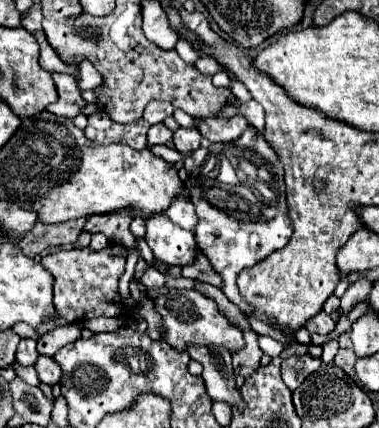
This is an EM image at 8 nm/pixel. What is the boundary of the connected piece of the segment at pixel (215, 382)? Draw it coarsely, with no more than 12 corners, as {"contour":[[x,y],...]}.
{"contour":[[189,347],[203,365],[209,397],[237,405],[241,395],[229,353]]}

